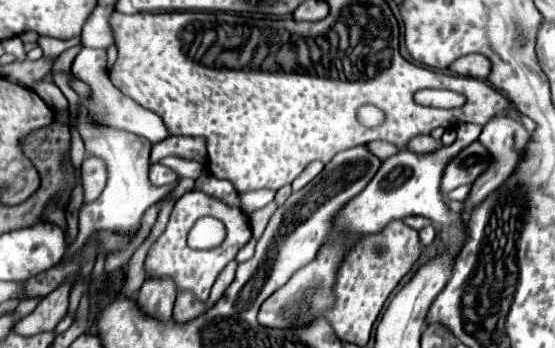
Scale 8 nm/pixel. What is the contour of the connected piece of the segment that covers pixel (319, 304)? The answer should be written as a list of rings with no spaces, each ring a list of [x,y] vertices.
[[[459,124],[457,140],[451,146],[443,146],[441,150],[423,156],[405,150],[387,158],[369,186],[365,186],[365,190],[357,198],[353,198],[353,202],[347,202],[345,210],[337,214],[337,222],[333,224],[333,230],[329,230],[329,238],[325,238],[325,242],[321,244],[317,258],[305,268],[297,270],[295,276],[291,276],[291,280],[281,286],[281,290],[277,290],[273,296],[269,296],[269,300],[263,302],[259,310],[259,324],[267,328],[293,328],[309,326],[309,322],[323,316],[325,310],[333,306],[333,274],[337,274],[337,262],[341,262],[341,254],[345,254],[347,246],[353,246],[353,242],[357,242],[361,234],[377,234],[393,220],[403,220],[407,216],[425,216],[437,226],[445,226],[445,246],[457,252],[463,244],[461,220],[451,218],[439,186],[447,162],[465,146],[475,142],[479,134],[479,124]]]

